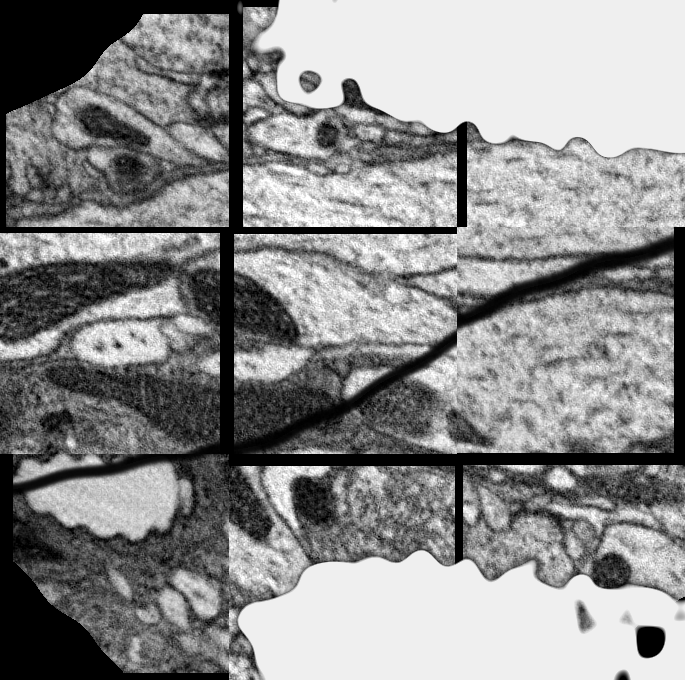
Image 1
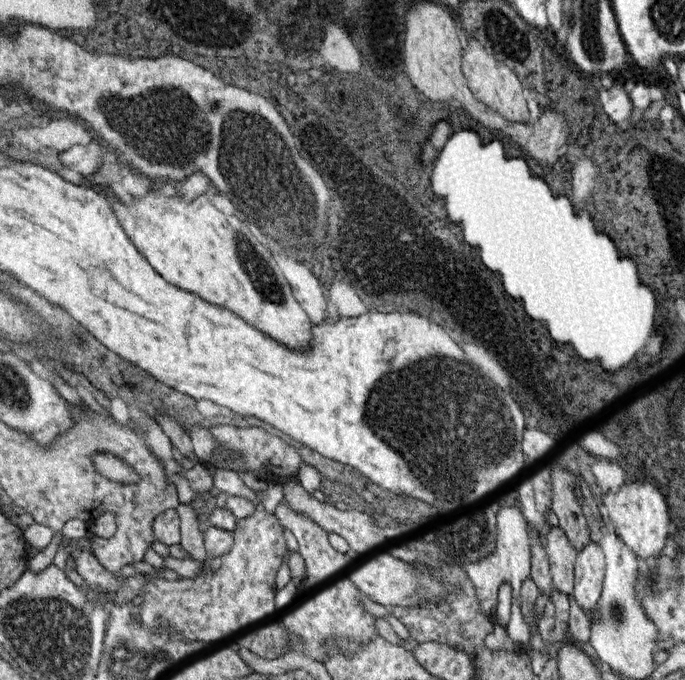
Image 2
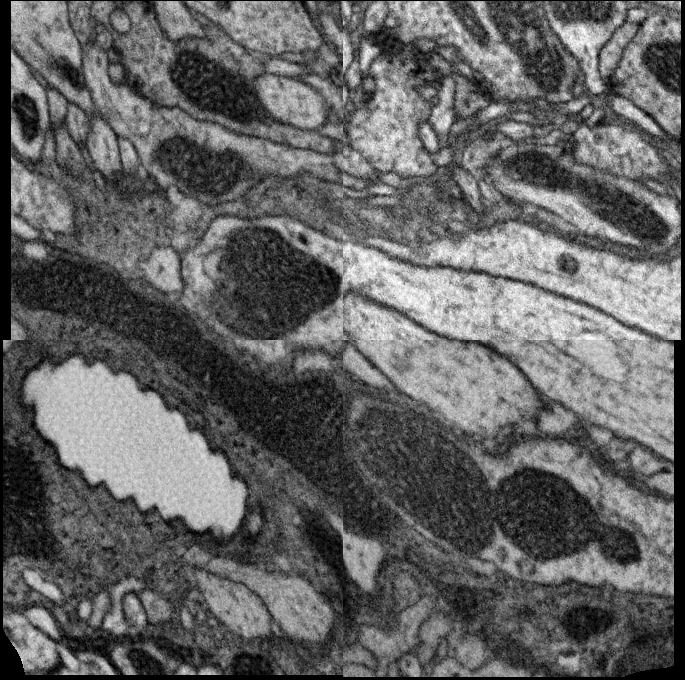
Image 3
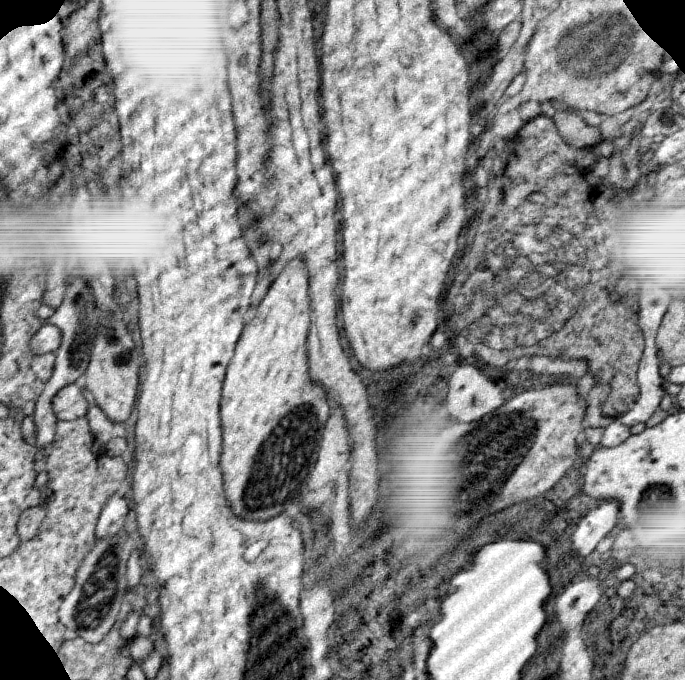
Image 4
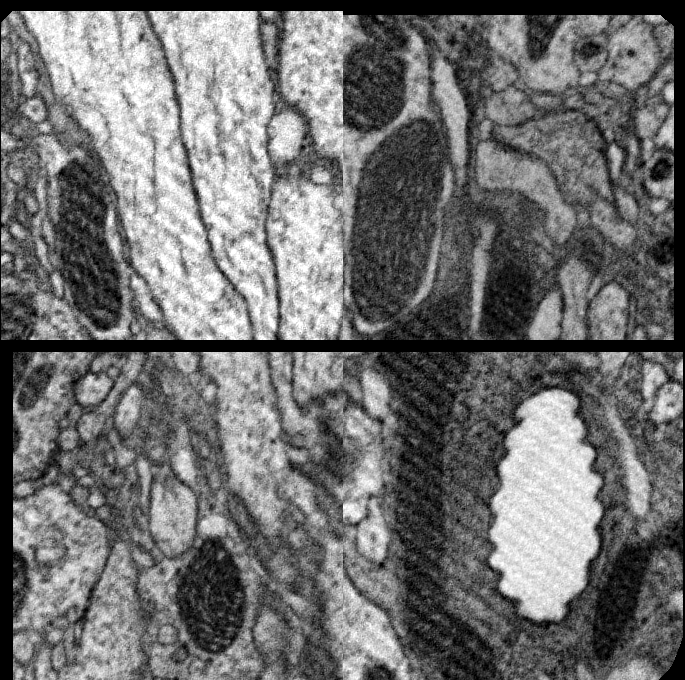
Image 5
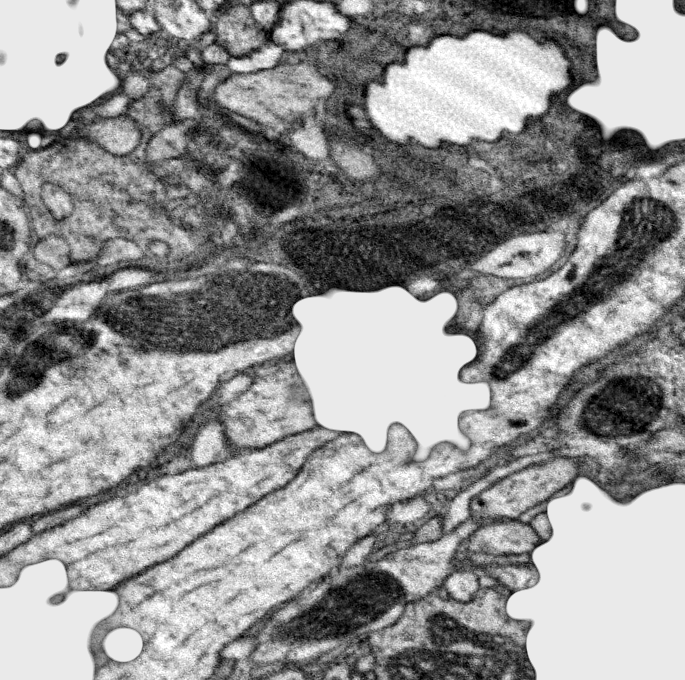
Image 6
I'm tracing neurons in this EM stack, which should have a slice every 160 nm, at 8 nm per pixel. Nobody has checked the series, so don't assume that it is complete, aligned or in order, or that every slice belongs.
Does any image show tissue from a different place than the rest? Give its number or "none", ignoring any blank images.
none

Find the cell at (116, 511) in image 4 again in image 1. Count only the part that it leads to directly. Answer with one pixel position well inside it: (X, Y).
(200, 139)

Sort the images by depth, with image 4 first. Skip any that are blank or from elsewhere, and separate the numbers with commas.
4, 1, 6, 5, 3, 2

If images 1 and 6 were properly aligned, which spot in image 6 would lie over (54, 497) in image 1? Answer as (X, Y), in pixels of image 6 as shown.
(527, 48)

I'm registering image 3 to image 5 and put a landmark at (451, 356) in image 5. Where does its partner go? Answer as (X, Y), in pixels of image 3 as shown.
(282, 426)

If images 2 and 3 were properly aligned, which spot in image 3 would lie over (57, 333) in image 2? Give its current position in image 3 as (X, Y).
(625, 300)

